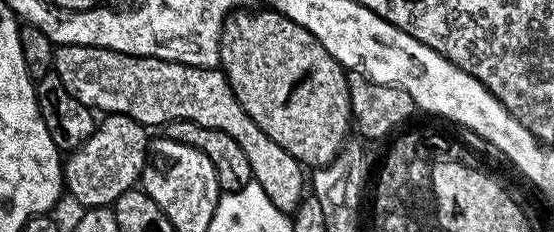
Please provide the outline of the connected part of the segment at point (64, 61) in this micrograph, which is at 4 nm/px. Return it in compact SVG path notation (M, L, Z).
M58 46L53 72L65 82L65 90L69 90L77 102L100 113L128 116L144 126L188 120L229 134L229 138L245 150L245 158L249 158L252 181L269 194L269 202L273 202L277 210L291 214L302 202L305 195L304 166L253 122L219 68L194 68L148 56L121 54L108 48Z

